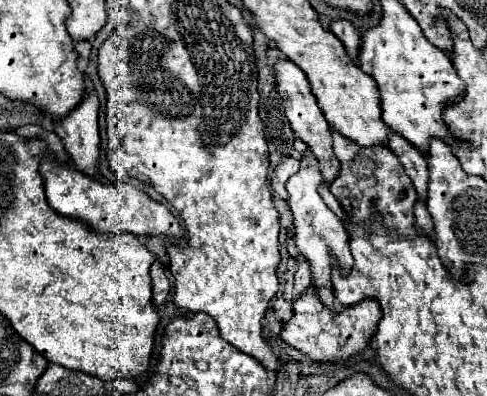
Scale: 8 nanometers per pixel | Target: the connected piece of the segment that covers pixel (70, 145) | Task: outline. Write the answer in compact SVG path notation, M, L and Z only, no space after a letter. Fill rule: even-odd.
M85 88L83 100L63 118L53 120L53 130L55 134L63 140L67 154L71 156L73 164L79 170L85 170L89 176L97 176L97 160L99 160L99 98L95 88Z

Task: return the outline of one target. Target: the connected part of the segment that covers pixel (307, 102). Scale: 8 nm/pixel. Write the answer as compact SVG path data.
M287 58L277 60L277 64L273 66L273 70L275 70L276 90L283 99L285 115L289 118L289 122L291 122L293 132L317 156L319 170L321 170L325 182L335 180L335 174L339 172L339 160L333 154L333 142L331 142L331 132L329 132L331 128L329 128L329 124L327 124L327 120L325 120L325 116L323 116L323 112L321 112L321 108L319 108L319 104L317 104L317 100L315 100L315 96L311 92L309 80L305 78L305 72L299 66L295 66L295 62L291 62Z

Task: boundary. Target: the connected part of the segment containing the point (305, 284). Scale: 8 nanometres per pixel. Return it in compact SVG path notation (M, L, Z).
M307 260L299 262L299 268L295 272L295 288L293 288L293 300L297 300L307 288L311 286L311 266Z

